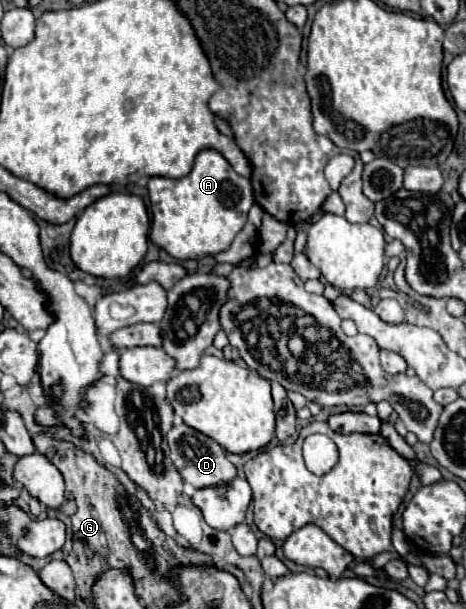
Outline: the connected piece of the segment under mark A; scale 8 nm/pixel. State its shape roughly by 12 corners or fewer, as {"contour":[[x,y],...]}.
{"contour":[[215,149],[147,183],[151,241],[175,259],[225,251],[255,203]]}

